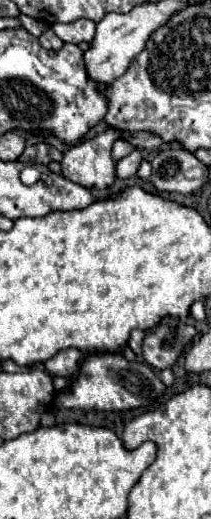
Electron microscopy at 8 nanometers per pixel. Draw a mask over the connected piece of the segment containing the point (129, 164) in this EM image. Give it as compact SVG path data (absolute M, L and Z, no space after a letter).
M135 149L133 153L129 153L127 157L123 157L119 163L117 163L117 177L119 179L129 179L137 173L137 167L141 163L141 151Z

